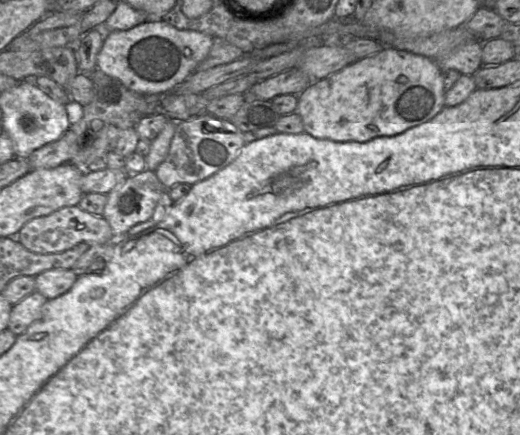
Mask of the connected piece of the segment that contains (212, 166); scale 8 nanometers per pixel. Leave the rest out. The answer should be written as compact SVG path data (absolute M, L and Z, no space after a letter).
M202 114L176 122L169 153L154 172L167 190L178 184L194 185L229 165L245 144L243 132L229 120Z

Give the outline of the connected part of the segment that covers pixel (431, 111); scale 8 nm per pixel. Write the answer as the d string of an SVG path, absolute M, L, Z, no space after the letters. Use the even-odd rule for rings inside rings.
M383 47L383 49L375 55L359 59L326 78L311 81L311 83L298 95L298 104L295 112L302 119L304 132L315 138L328 139L335 142L368 142L378 137L395 136L410 128L428 122L445 107L445 93L441 70L433 59L392 47Z

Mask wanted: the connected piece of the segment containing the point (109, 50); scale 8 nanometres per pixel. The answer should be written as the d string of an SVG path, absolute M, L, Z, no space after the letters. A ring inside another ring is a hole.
M149 19L129 30L106 34L97 55L97 70L120 81L129 90L153 95L172 91L203 61L214 39L193 30L180 30L162 19Z

